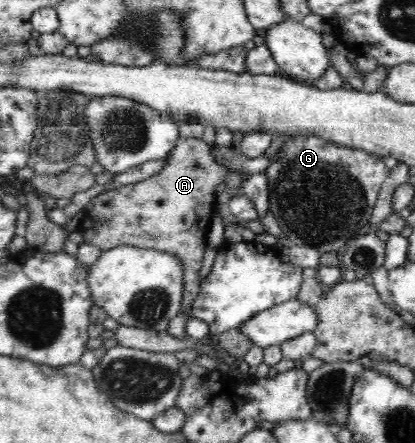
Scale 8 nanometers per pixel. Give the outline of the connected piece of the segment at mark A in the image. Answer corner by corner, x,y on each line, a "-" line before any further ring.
181,136
169,152
167,166
155,176
150,176
147,180
142,180
135,184
120,186
114,190
109,190
100,194
93,200
93,210
86,214
79,227
83,235
83,243
91,244
102,252
117,248
117,244
137,244
137,248
153,249
161,248
161,252
177,252
181,256
184,268
185,300
182,300
182,312
191,318
191,308
193,300
200,292
200,272
203,266
204,237
209,234
211,222
215,216
217,207
215,188
220,182
224,182
228,169
212,157
210,147
203,139

